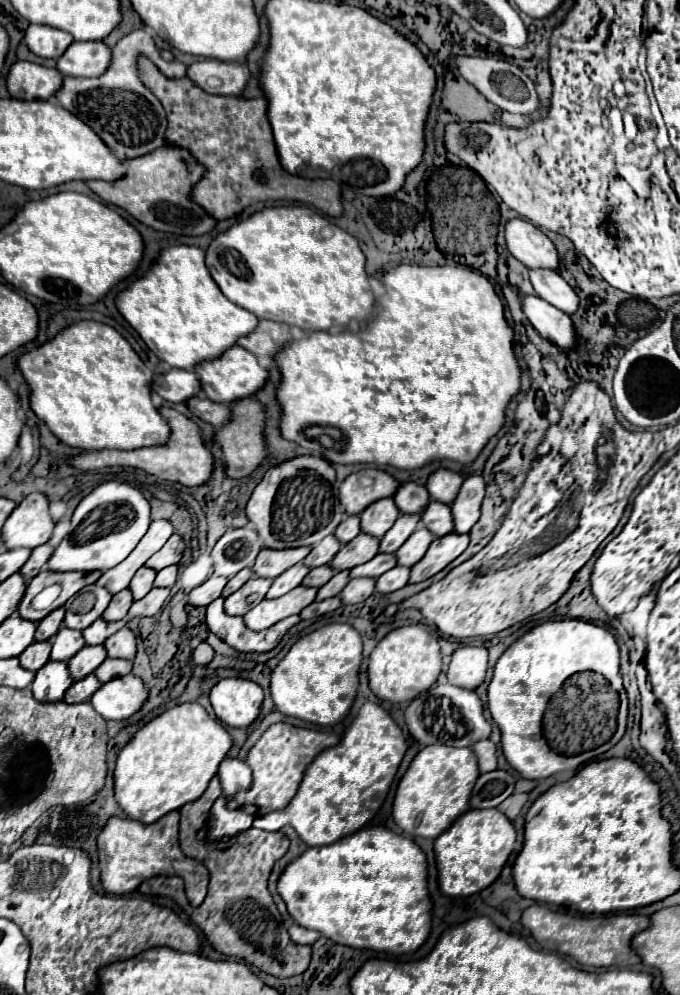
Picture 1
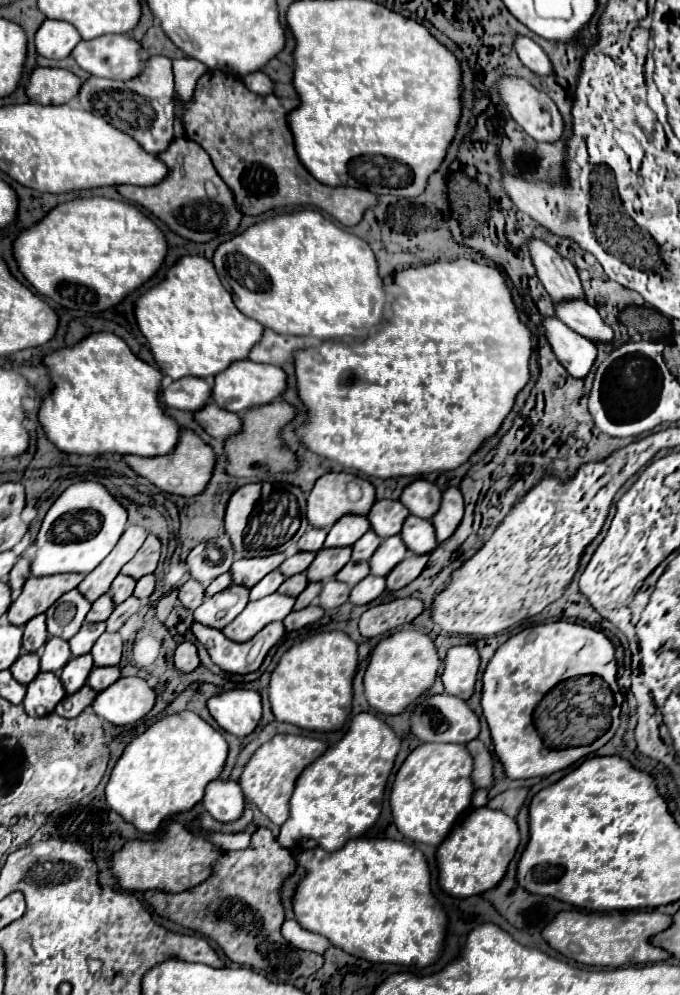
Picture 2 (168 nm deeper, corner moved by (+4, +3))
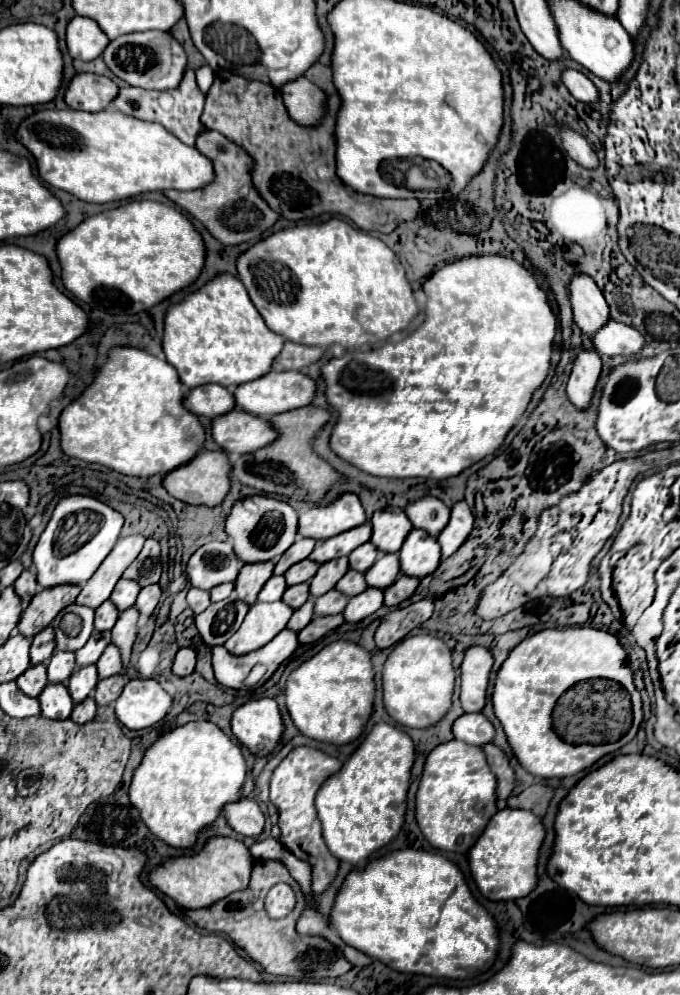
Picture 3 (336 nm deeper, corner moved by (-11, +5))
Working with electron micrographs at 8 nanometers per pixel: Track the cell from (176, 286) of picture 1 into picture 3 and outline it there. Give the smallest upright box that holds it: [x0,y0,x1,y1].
[163,273,285,387]

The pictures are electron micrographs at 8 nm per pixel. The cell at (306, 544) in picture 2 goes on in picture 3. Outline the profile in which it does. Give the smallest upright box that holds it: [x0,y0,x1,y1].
[275,537,317,575]

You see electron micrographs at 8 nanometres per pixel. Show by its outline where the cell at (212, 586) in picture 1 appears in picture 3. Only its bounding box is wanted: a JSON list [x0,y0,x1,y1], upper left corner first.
[187,587,211,613]

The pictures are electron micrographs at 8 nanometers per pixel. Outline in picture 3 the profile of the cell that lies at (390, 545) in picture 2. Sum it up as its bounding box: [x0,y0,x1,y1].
[365,553,401,587]

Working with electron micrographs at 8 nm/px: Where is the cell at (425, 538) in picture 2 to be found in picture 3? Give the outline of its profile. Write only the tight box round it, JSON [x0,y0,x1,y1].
[401,529,441,577]

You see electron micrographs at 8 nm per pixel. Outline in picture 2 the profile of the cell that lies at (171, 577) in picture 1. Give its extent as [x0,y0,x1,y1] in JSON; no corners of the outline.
[134,575,156,599]

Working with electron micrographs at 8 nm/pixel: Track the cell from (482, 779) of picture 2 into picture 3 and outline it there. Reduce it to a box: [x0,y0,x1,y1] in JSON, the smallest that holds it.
[483,743,515,801]

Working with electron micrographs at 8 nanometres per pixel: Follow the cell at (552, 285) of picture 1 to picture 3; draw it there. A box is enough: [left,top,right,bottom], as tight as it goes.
[593,319,643,355]

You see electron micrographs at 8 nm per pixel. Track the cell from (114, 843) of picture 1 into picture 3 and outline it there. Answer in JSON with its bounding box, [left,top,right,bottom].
[149,837,253,909]

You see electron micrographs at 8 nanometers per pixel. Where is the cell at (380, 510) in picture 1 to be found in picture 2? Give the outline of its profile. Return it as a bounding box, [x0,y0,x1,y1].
[324,515,370,549]

